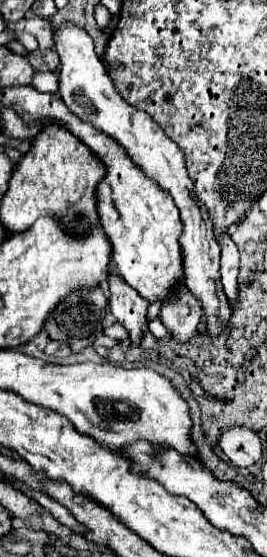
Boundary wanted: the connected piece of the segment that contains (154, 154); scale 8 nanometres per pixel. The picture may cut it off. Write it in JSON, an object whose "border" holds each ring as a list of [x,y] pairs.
{"border":[[[64,22],[54,28],[54,44],[60,56],[60,98],[66,104],[70,112],[74,112],[84,122],[92,122],[98,130],[112,136],[116,142],[120,142],[130,158],[138,162],[142,170],[146,170],[146,176],[154,178],[172,198],[174,204],[180,210],[180,222],[182,222],[182,258],[184,258],[184,284],[190,292],[198,296],[202,302],[208,334],[218,336],[220,330],[228,324],[230,318],[230,306],[220,282],[220,246],[214,238],[212,222],[208,218],[206,206],[198,202],[194,194],[194,186],[190,182],[190,176],[186,174],[186,162],[182,150],[160,130],[160,126],[142,110],[136,110],[124,98],[116,92],[106,66],[94,52],[92,38],[86,34],[86,30],[74,22]]]}

